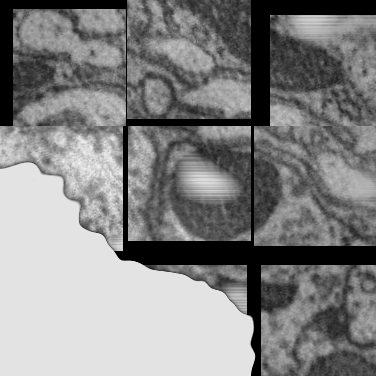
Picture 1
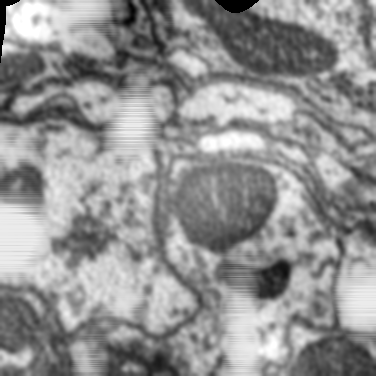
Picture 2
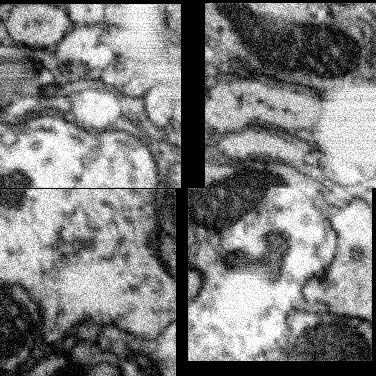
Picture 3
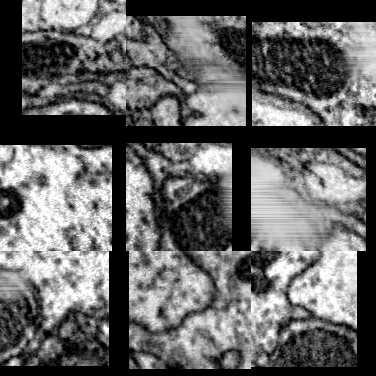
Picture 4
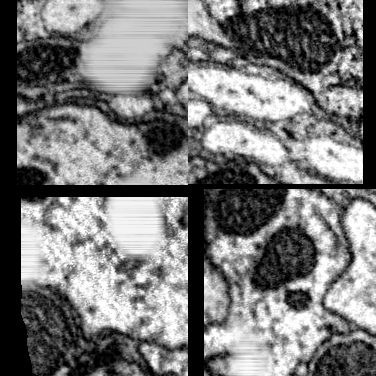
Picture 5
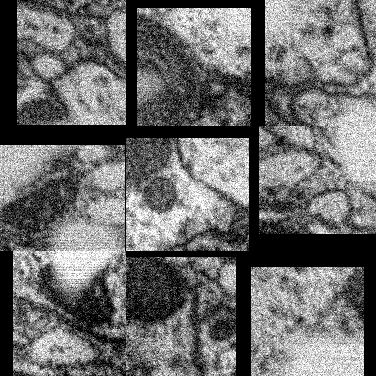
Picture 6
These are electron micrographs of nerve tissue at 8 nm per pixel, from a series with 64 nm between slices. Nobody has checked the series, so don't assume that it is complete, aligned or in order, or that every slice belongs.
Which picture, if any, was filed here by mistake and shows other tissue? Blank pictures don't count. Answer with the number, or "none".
none

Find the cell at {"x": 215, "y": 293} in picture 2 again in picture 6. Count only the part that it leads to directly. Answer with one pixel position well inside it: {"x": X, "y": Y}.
{"x": 152, "y": 204}

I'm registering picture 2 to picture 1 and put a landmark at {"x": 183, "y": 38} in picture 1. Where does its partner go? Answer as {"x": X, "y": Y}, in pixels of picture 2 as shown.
{"x": 182, "y": 45}

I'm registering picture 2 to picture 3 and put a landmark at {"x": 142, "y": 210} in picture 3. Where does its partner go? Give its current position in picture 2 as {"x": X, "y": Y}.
{"x": 155, "y": 209}

